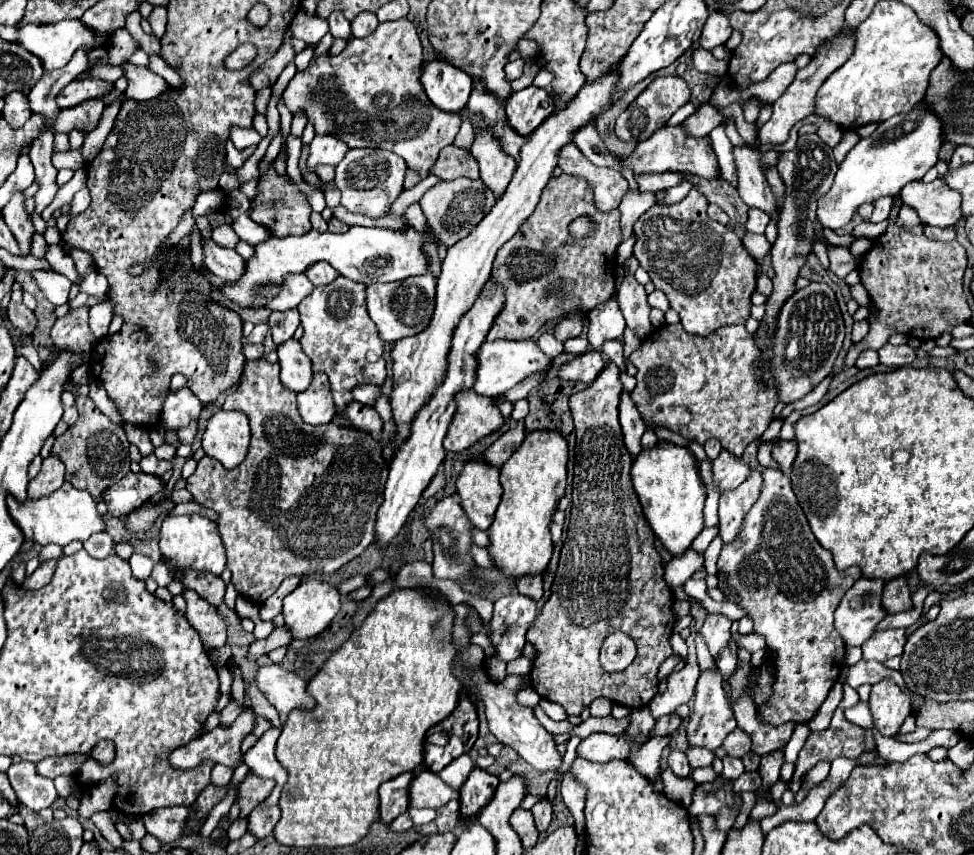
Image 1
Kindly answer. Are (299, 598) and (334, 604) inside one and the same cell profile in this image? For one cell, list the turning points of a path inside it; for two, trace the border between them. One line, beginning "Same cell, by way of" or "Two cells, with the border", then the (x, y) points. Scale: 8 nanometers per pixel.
Same cell, by way of (328, 597)

